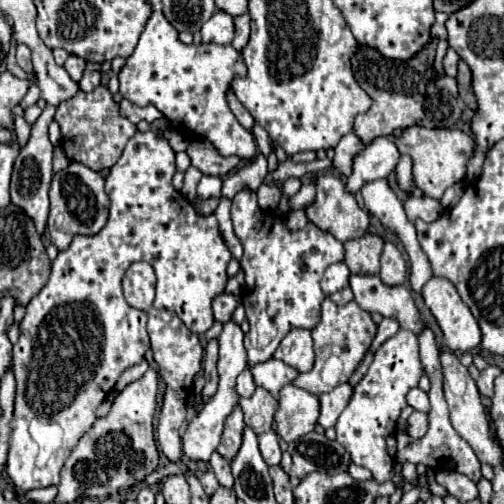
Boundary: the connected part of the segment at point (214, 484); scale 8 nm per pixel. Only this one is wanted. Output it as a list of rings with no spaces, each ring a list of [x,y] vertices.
[[[206,471],[202,477],[200,477],[200,483],[202,483],[202,487],[204,487],[204,491],[208,493],[208,495],[212,495],[220,485],[218,485],[218,479],[216,479],[216,475],[212,473],[212,471]]]

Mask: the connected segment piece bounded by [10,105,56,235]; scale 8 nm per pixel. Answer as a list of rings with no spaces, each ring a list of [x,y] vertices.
[[[46,105],[42,109],[40,119],[36,119],[36,123],[30,127],[30,139],[20,149],[20,155],[16,157],[14,173],[12,173],[12,183],[10,183],[12,205],[20,207],[36,223],[38,235],[44,235],[46,221],[48,221],[48,209],[50,209],[48,187],[50,187],[50,179],[52,179],[52,143],[50,143],[50,137],[48,137],[48,125],[52,123],[54,111],[56,111],[54,107]]]

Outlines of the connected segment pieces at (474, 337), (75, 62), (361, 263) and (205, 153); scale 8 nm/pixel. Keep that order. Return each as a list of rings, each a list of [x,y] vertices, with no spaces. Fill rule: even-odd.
[[[432,277],[422,289],[422,297],[440,325],[444,343],[450,351],[466,353],[480,345],[478,321],[448,279]]]
[[[70,55],[70,57],[66,59],[66,63],[64,63],[64,69],[68,71],[68,75],[70,75],[74,81],[80,81],[84,67],[86,67],[86,61],[80,59],[80,57],[76,57],[76,55]]]
[[[366,233],[358,239],[350,239],[344,243],[344,251],[346,251],[344,263],[352,273],[374,275],[380,271],[378,259],[382,253],[382,245],[384,241],[374,233]]]
[[[194,139],[190,141],[186,153],[190,155],[190,161],[196,169],[200,169],[204,175],[228,175],[230,171],[236,169],[240,157],[230,155],[216,155],[216,149],[212,147],[212,143],[208,143],[208,139]]]

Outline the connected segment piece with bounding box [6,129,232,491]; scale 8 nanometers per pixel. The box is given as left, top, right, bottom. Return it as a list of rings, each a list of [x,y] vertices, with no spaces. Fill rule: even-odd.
[[[136,131],[106,177],[106,193],[110,197],[106,225],[96,235],[76,235],[70,247],[60,251],[52,261],[48,283],[26,305],[26,315],[20,323],[20,339],[12,349],[16,401],[14,417],[10,421],[10,449],[6,461],[8,477],[22,491],[60,483],[60,469],[82,433],[96,421],[96,407],[116,385],[120,373],[140,363],[150,347],[146,311],[134,309],[122,293],[122,277],[132,263],[146,261],[154,267],[158,281],[152,307],[174,311],[196,335],[206,333],[214,323],[210,303],[228,281],[226,267],[232,261],[232,253],[222,239],[216,215],[196,213],[192,203],[172,187],[172,175],[176,173],[174,157],[174,149],[160,131]]]

